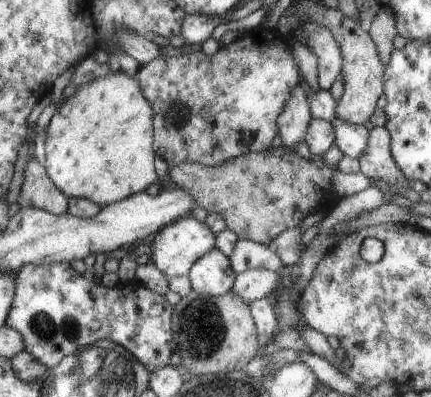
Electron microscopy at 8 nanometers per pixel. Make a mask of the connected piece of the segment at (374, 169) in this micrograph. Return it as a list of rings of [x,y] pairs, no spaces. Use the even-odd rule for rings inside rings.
[[[373,126],[367,131],[367,150],[359,154],[359,169],[371,180],[384,181],[391,188],[405,192],[414,185],[400,172],[390,152],[390,135],[385,126]]]

